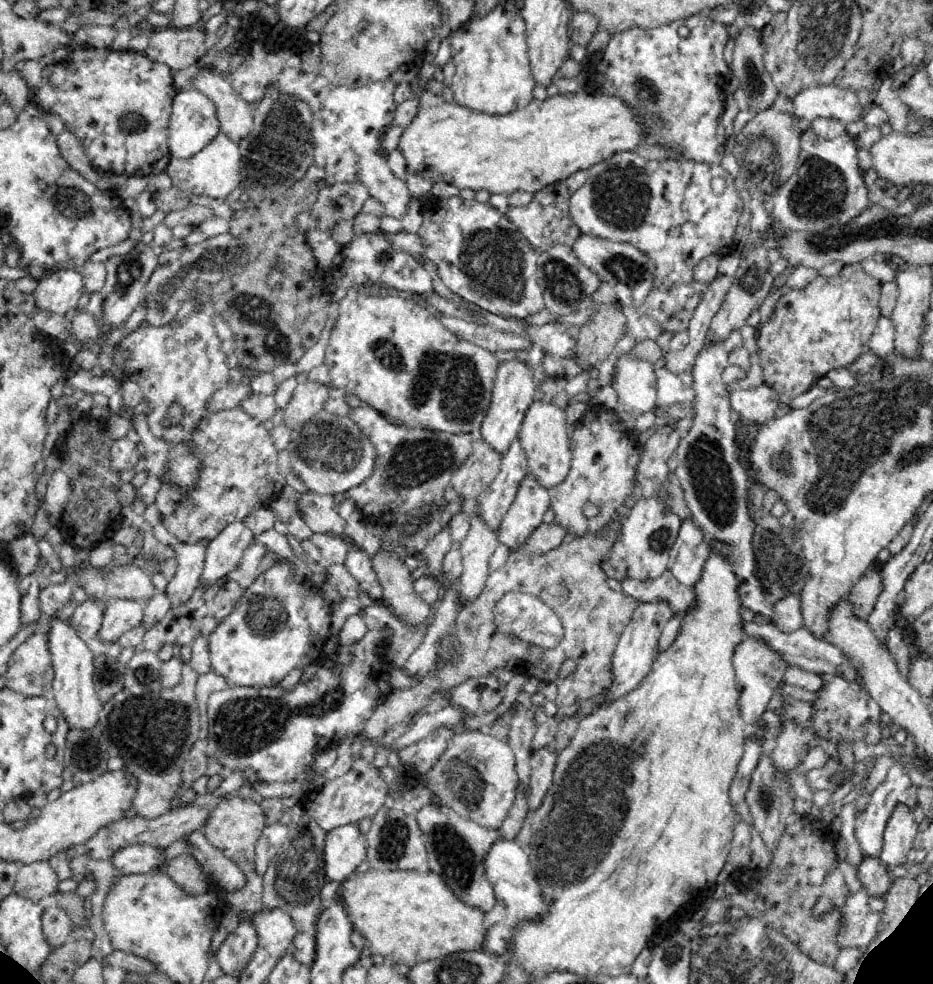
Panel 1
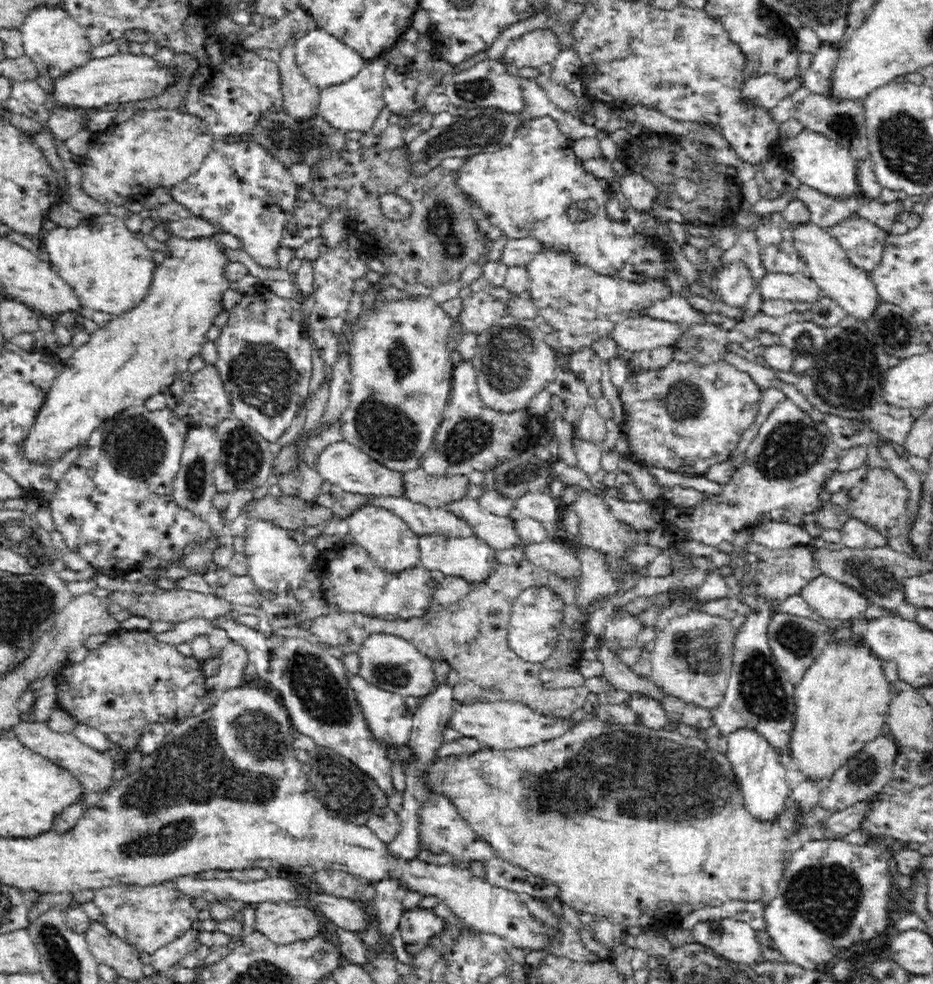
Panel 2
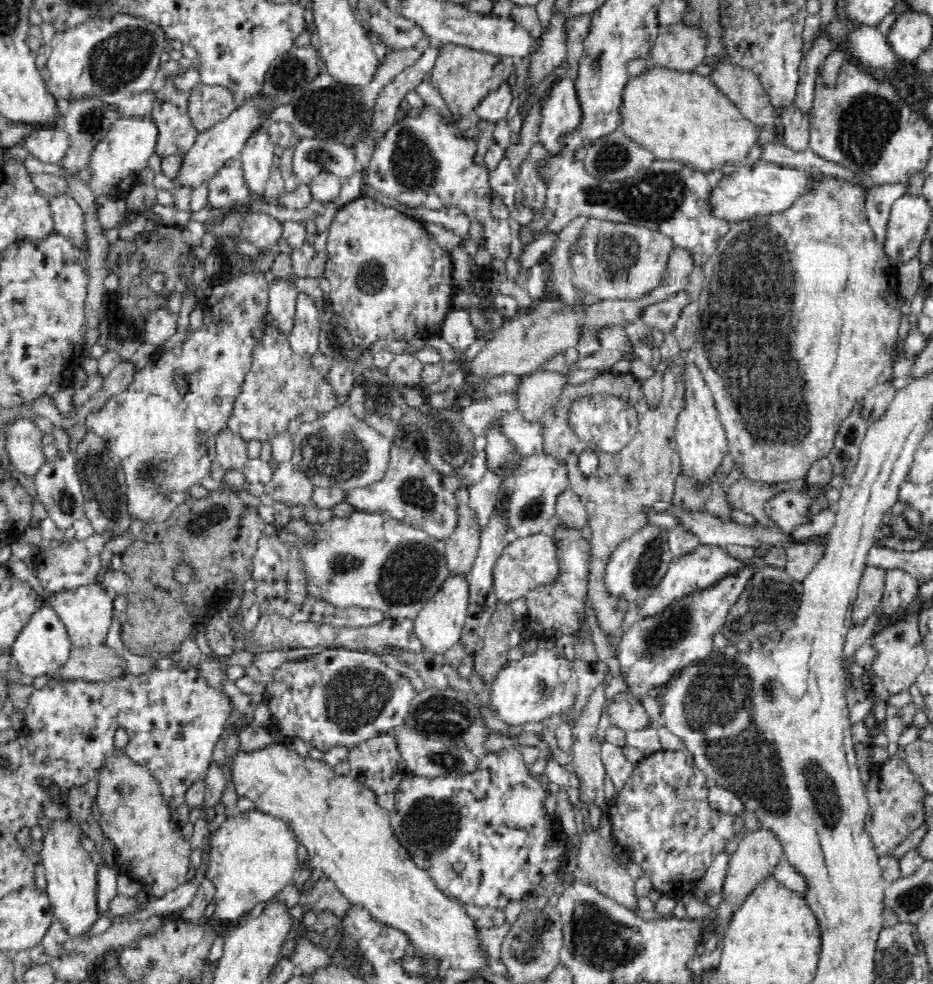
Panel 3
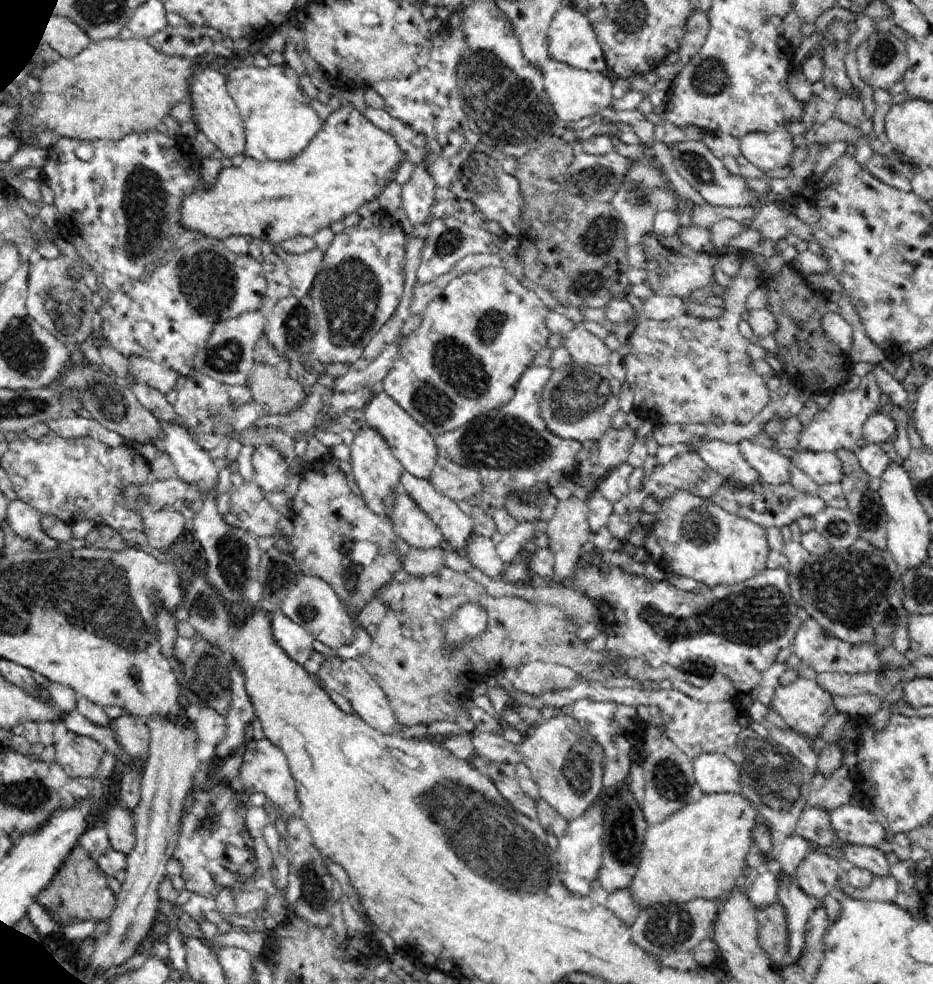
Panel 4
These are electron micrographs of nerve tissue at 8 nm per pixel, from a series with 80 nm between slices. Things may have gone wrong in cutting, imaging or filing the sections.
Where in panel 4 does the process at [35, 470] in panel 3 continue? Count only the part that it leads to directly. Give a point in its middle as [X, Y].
[765, 150]

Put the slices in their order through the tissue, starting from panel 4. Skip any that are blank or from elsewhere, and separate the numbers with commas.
4, 1, 2, 3

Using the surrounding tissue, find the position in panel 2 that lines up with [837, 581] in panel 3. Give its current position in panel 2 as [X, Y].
[369, 860]

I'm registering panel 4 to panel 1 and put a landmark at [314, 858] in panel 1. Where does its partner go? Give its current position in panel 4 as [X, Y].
[750, 768]

